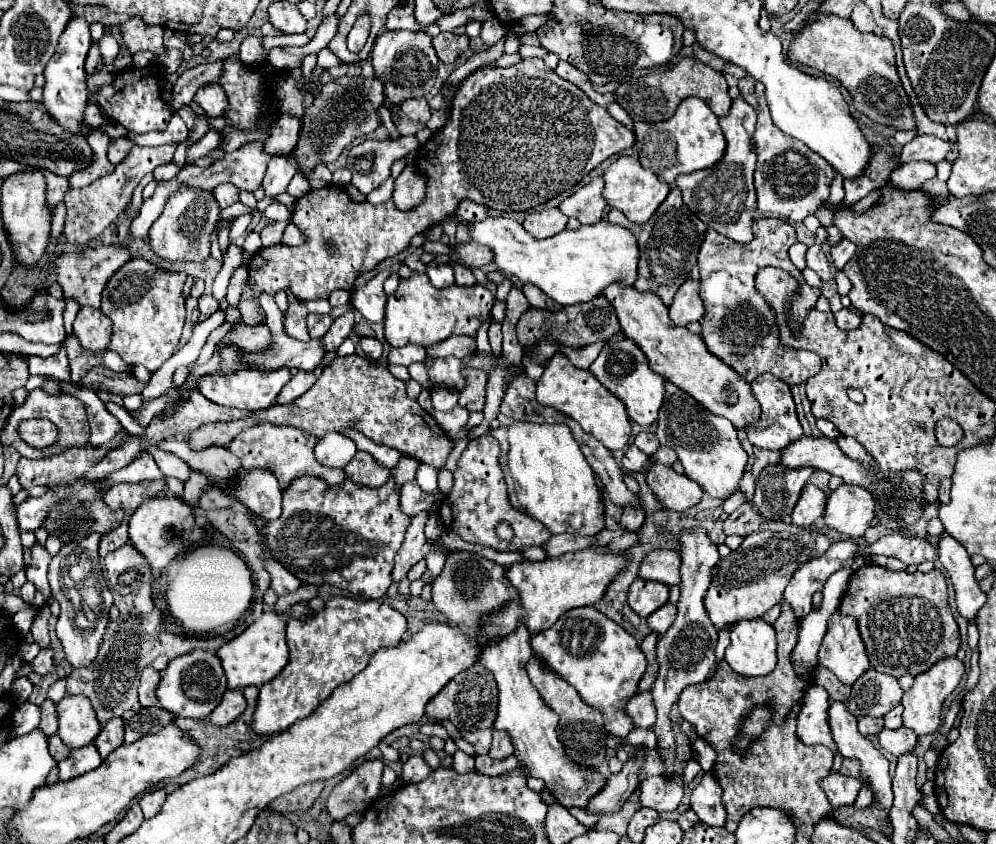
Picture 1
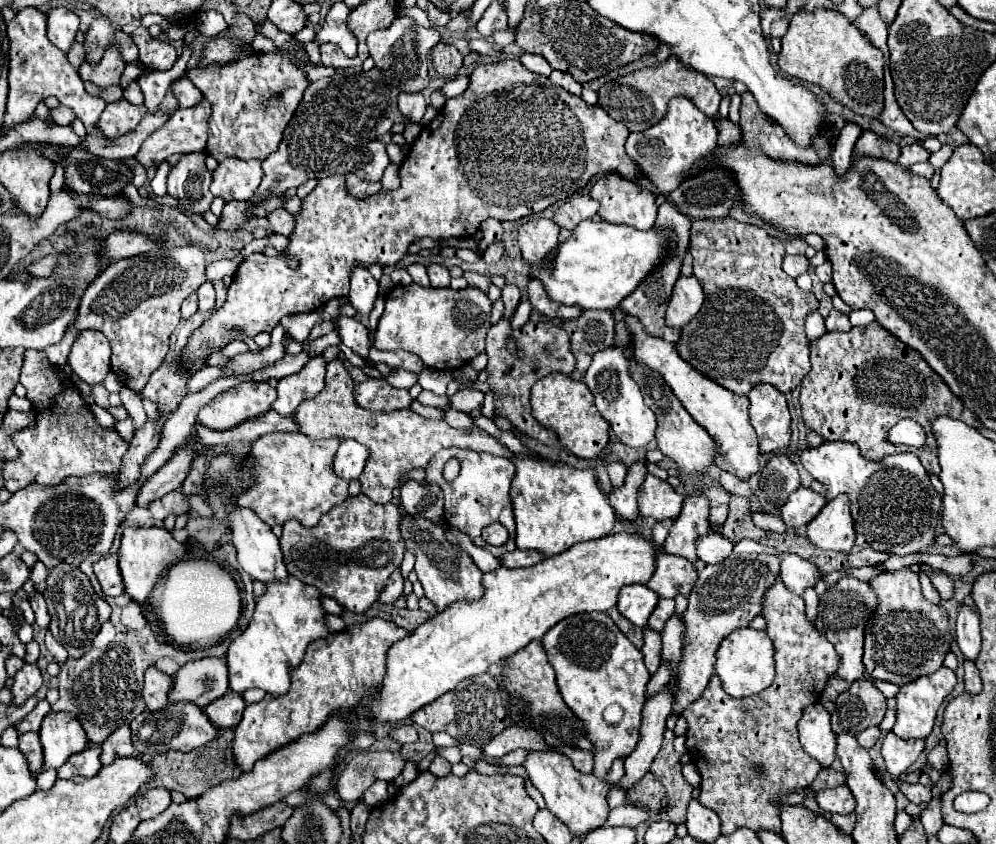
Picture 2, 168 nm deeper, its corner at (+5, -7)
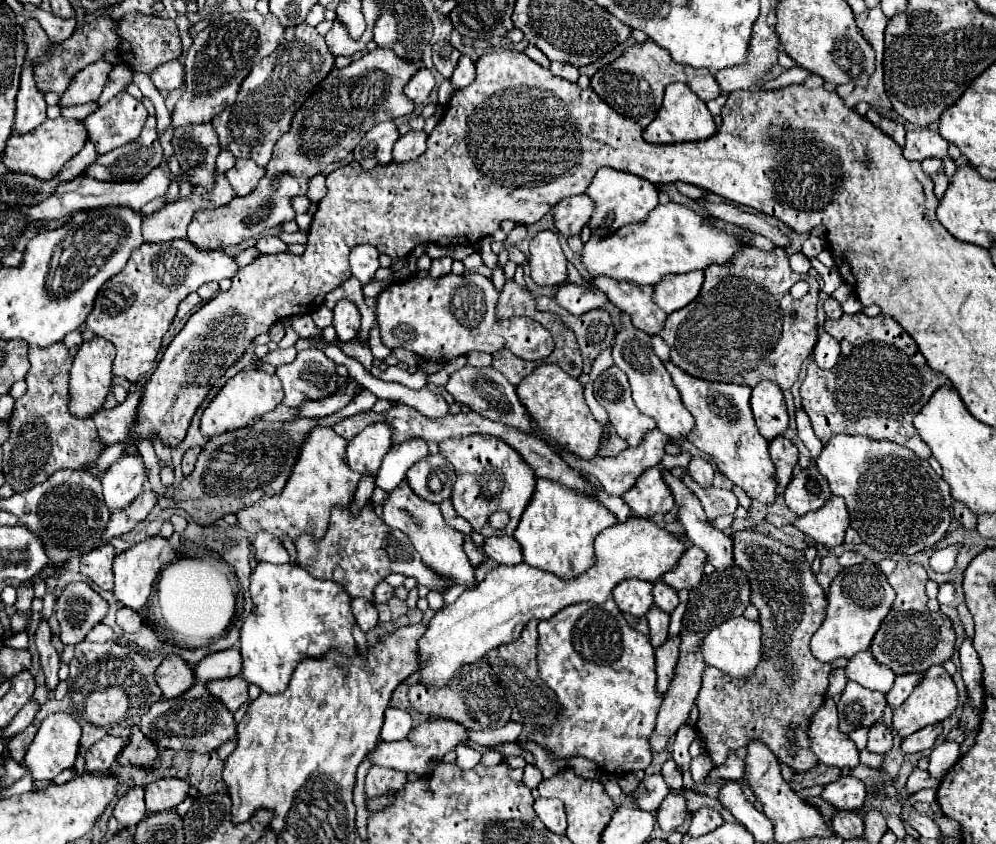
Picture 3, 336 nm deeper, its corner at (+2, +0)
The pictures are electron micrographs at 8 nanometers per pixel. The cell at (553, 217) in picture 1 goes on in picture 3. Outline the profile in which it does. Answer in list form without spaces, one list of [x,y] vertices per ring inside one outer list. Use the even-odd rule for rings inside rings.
[[[539,231],[529,245],[531,279],[539,287],[555,287],[567,279],[567,259],[555,231]]]

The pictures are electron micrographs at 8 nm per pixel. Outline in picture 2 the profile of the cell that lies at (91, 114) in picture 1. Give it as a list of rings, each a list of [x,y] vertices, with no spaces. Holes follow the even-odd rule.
[[[60,104],[58,108],[52,108],[52,110],[50,110],[50,116],[54,118],[54,122],[56,122],[56,124],[62,124],[62,126],[72,124],[72,120],[76,118],[74,110],[72,110],[72,108],[66,108],[64,104]]]

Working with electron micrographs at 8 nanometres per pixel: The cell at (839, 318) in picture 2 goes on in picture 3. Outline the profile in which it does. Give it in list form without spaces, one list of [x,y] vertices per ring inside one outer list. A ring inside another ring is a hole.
[[[827,297],[827,299],[823,301],[823,309],[825,309],[825,313],[827,313],[827,319],[837,319],[837,317],[843,315],[841,303],[835,301],[833,297]]]

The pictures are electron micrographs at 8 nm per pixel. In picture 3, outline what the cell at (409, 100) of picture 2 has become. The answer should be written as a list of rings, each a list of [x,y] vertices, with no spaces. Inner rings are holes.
[[[427,67],[419,69],[413,79],[407,83],[405,87],[405,95],[415,103],[415,105],[423,105],[429,99],[429,93],[435,87],[435,79],[431,75],[431,71]]]

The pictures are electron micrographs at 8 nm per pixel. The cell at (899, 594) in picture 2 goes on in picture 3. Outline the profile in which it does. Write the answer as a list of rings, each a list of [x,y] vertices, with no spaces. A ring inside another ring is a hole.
[[[899,561],[897,569],[887,577],[891,587],[897,593],[897,599],[881,623],[881,629],[877,631],[871,651],[875,659],[887,667],[891,667],[895,673],[921,673],[927,671],[933,665],[943,665],[947,659],[951,659],[955,651],[955,631],[953,623],[943,613],[933,613],[927,609],[929,597],[925,595],[925,583],[927,583],[927,571],[919,563],[911,561]]]

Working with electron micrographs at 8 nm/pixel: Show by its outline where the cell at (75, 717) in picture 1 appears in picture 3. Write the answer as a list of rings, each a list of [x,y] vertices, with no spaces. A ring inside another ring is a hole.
[[[55,713],[49,715],[47,719],[43,719],[43,723],[39,725],[39,731],[33,739],[33,743],[29,745],[29,749],[25,751],[23,757],[23,767],[29,769],[31,777],[35,781],[51,781],[55,779],[63,769],[69,769],[75,765],[75,759],[79,755],[79,739],[81,739],[81,727],[79,723],[65,713]]]

